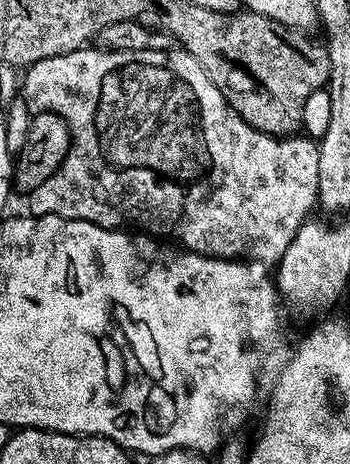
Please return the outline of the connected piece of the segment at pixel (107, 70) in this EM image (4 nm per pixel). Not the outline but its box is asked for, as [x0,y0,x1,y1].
[22,48,319,268]

